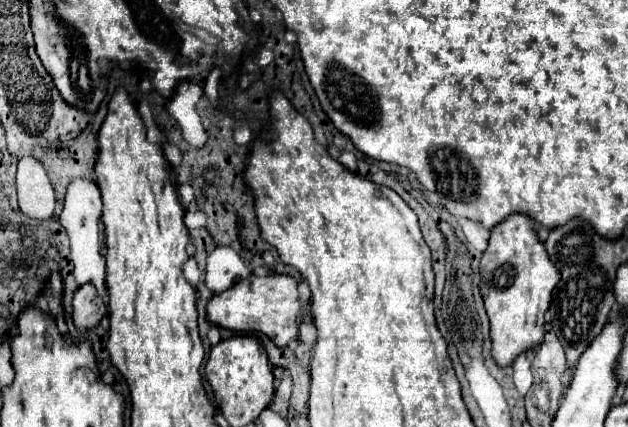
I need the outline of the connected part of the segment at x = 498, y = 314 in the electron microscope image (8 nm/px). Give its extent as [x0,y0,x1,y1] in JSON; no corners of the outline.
[479,213,559,367]

